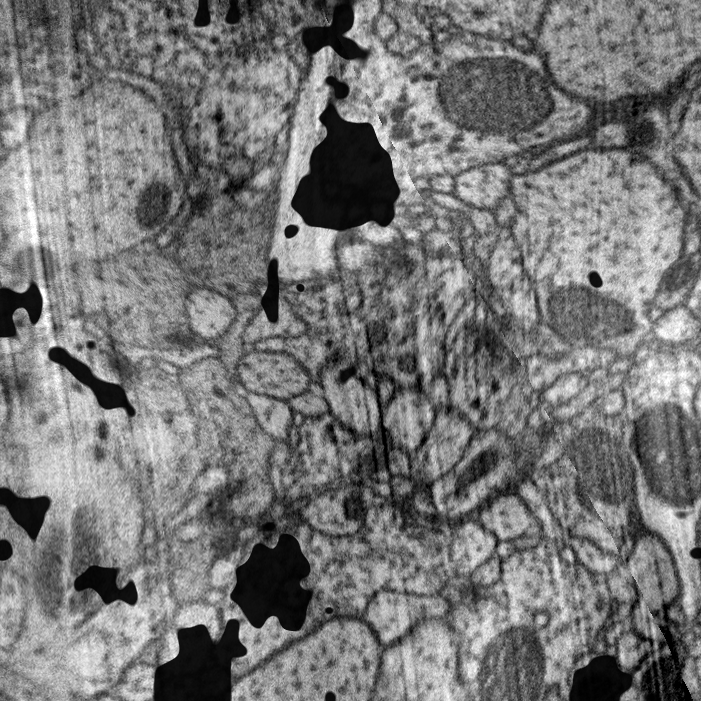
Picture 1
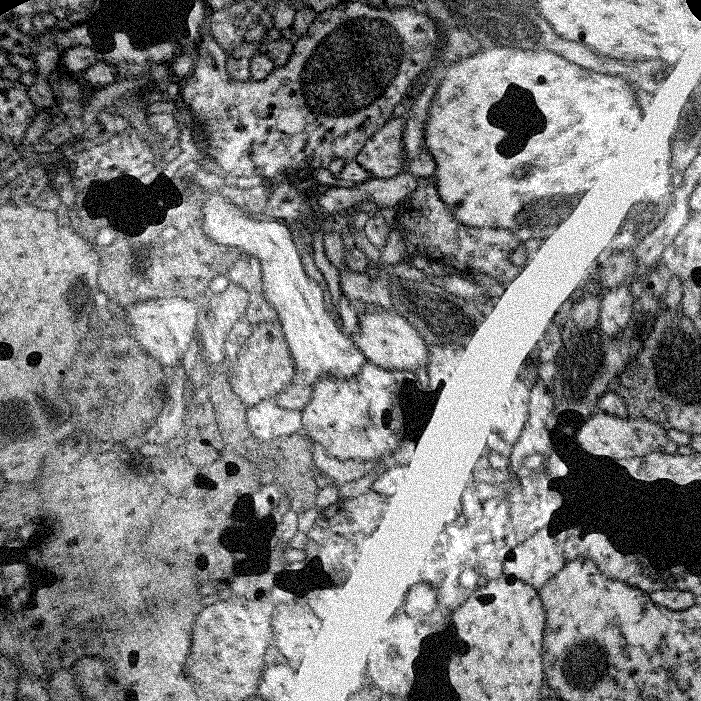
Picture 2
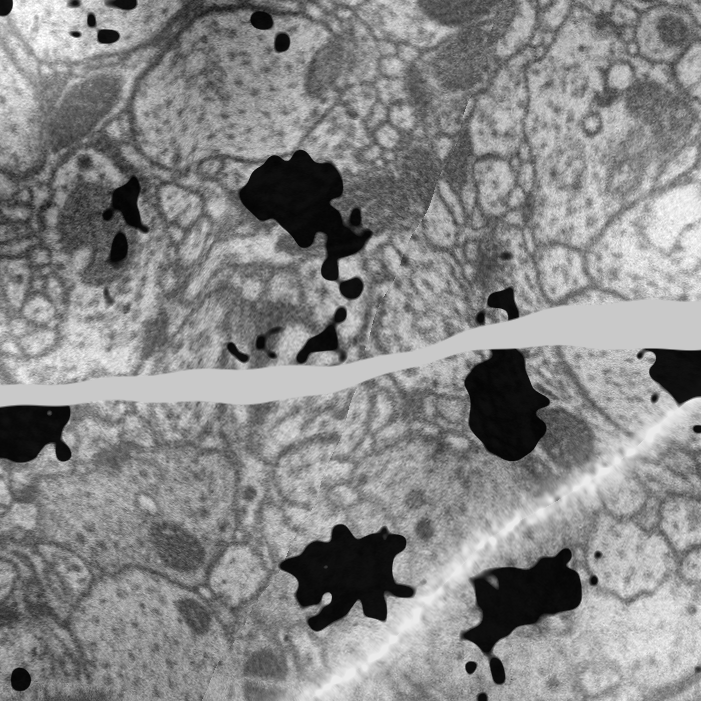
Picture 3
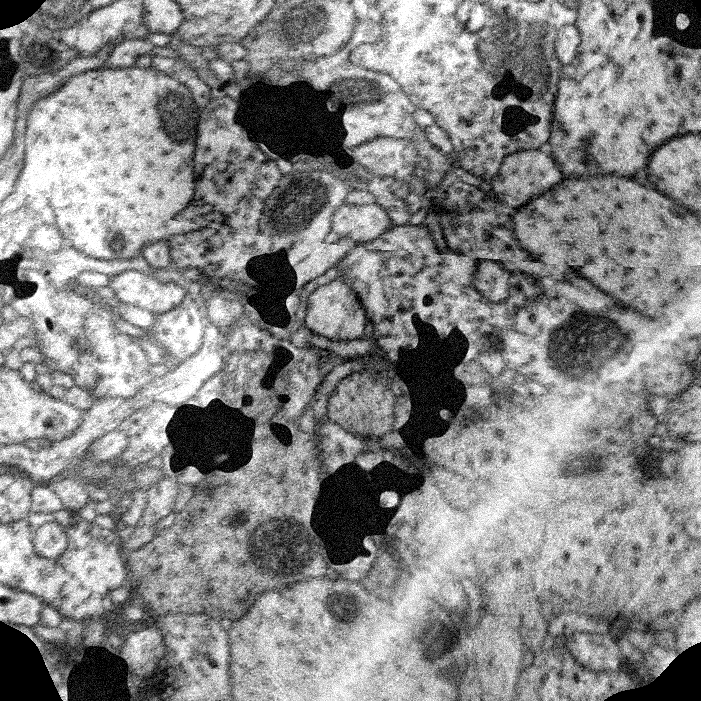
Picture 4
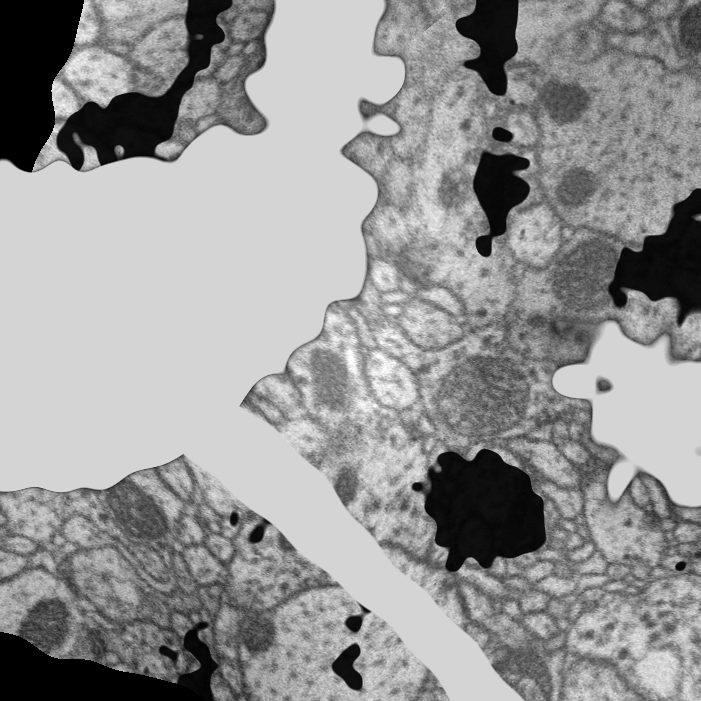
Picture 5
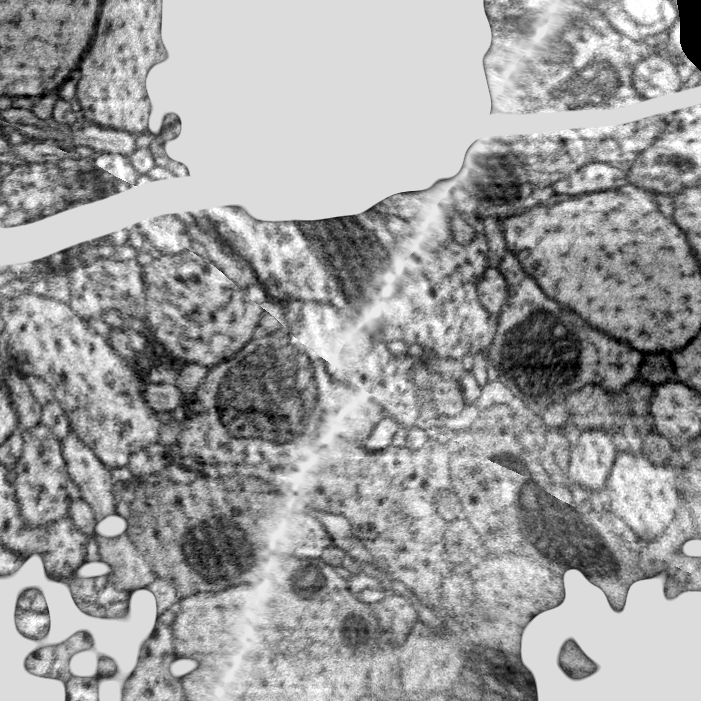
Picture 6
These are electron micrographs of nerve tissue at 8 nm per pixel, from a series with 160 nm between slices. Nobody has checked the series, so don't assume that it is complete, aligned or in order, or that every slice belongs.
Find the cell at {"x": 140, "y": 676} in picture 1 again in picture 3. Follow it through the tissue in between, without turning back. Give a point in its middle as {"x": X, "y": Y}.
{"x": 685, "y": 517}

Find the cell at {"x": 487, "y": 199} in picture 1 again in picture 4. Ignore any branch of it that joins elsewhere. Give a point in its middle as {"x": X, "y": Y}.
{"x": 134, "y": 287}

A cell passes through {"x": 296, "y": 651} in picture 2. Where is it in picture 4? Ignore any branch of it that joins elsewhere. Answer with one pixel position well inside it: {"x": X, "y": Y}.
{"x": 664, "y": 375}

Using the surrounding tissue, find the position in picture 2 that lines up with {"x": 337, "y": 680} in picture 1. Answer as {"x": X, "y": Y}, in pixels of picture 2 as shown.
{"x": 496, "y": 648}

